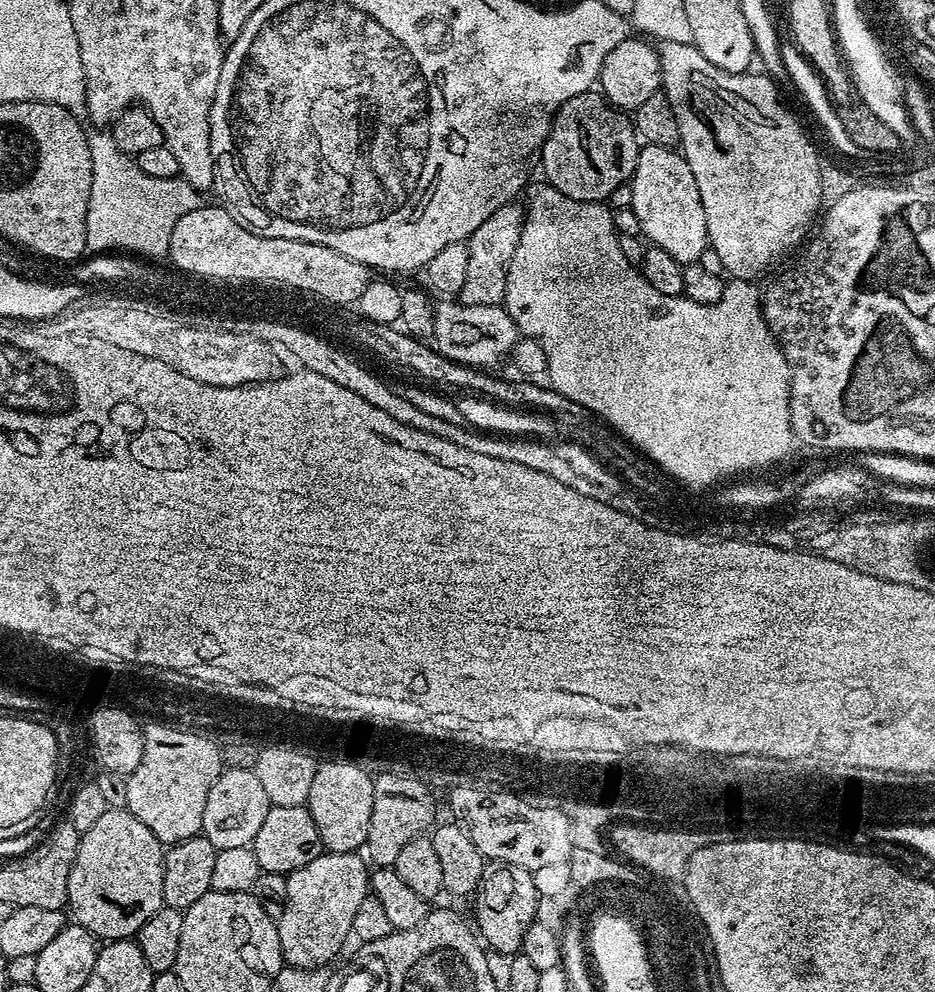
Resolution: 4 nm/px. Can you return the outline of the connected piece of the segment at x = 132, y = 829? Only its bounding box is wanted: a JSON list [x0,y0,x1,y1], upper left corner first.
[67,808,165,942]

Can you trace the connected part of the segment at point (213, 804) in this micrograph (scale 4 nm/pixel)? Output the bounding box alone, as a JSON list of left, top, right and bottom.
[202,768,269,850]

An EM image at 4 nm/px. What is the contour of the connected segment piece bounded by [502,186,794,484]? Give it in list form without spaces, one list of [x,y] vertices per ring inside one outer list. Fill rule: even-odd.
[[[551,186],[543,187],[526,204],[524,229],[510,262],[502,304],[508,309],[509,316],[517,324],[519,331],[540,344],[546,374],[548,370],[547,383],[566,398],[579,404],[591,405],[611,417],[628,436],[643,444],[651,457],[663,461],[677,476],[692,481],[692,484],[708,484],[711,480],[724,482],[729,478],[739,477],[739,472],[752,474],[755,468],[768,468],[771,464],[782,463],[791,454],[792,444],[794,445],[794,433],[788,413],[788,363],[780,345],[773,338],[768,323],[764,321],[761,289],[755,288],[755,283],[746,280],[729,279],[724,285],[724,298],[717,304],[694,302],[685,295],[658,294],[658,290],[654,290],[654,286],[646,282],[643,271],[637,265],[626,262],[626,254],[622,254],[619,235],[611,221],[611,208],[600,202],[575,200]]]

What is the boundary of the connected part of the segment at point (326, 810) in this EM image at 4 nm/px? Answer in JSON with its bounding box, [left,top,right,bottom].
[306,759,374,852]

